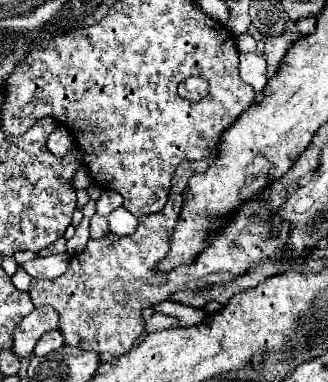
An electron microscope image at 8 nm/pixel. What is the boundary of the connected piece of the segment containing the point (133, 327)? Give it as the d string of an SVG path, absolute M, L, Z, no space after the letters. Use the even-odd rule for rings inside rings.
M184 161L182 165L178 165L166 205L154 215L140 217L134 235L118 237L108 233L102 239L90 239L86 243L86 249L70 259L68 271L64 275L50 281L40 279L32 281L30 287L32 303L36 307L50 305L58 311L60 333L66 345L96 351L102 363L114 361L116 357L128 353L142 335L144 331L142 307L162 303L176 291L184 289L200 291L212 283L232 281L244 275L244 271L250 265L280 255L284 251L290 227L288 225L282 225L280 229L274 227L270 211L260 199L256 199L242 205L242 209L234 213L230 223L222 231L210 237L204 251L198 255L196 263L176 267L168 273L156 273L158 261L162 261L170 249L168 241L178 221L182 191L188 179L194 173L206 171L206 167L208 167L206 161ZM272 227L276 231L274 235L270 233Z

